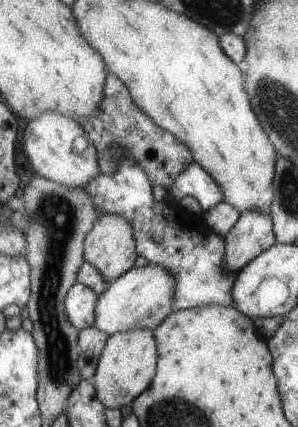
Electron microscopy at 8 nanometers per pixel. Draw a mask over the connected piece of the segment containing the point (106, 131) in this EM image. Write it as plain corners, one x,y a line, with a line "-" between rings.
108,73
104,85
104,100
100,112
91,119
81,123
87,132
90,142
96,147
99,172
115,175
118,170
118,159
111,153
112,145
117,144
136,159
138,166
144,170
153,187
159,185
168,192
176,177
194,161
192,151
185,142
177,139
172,133
153,123
153,120
135,105
125,84
116,76

